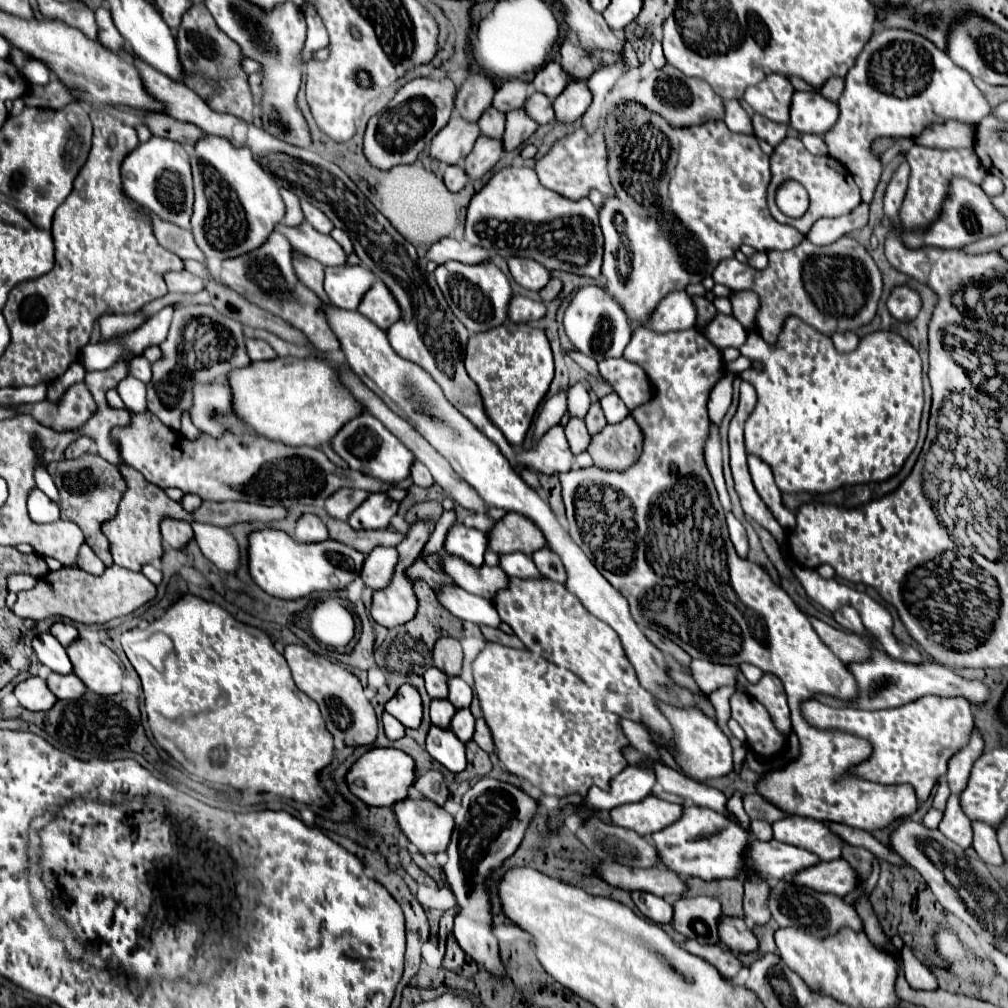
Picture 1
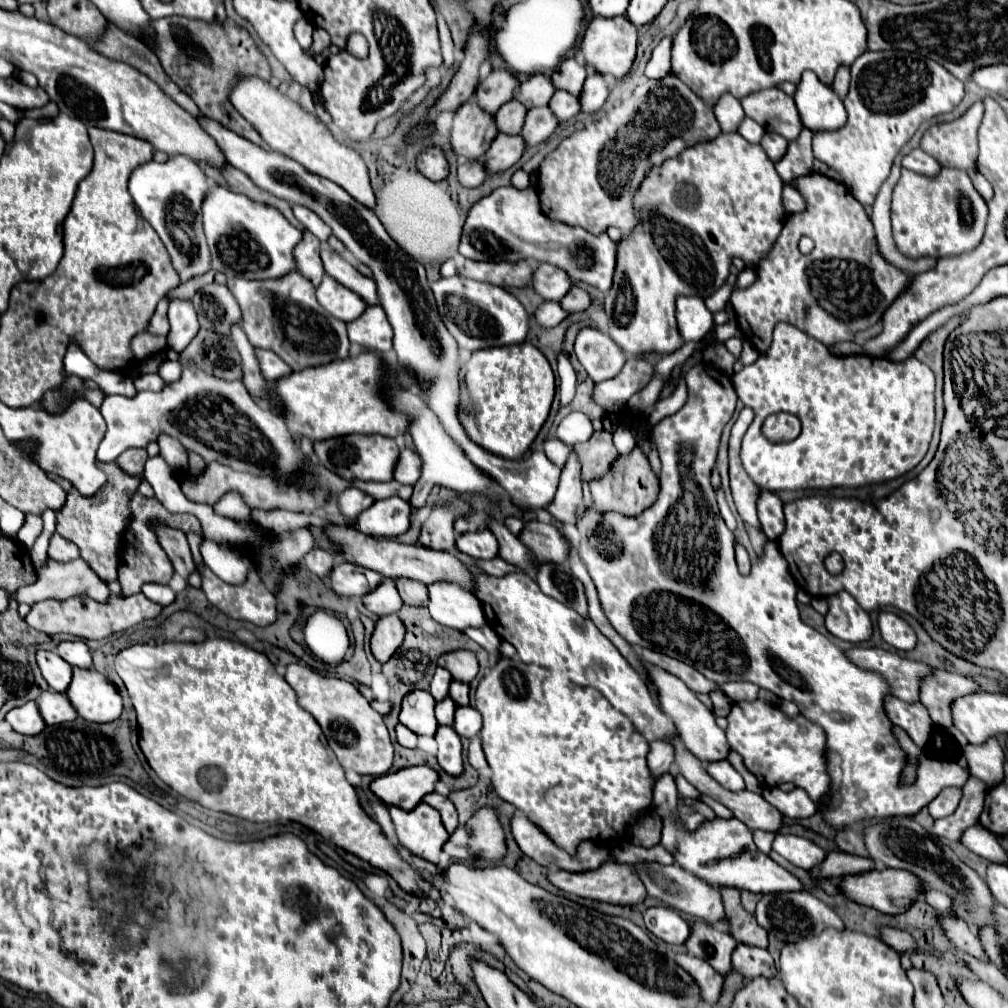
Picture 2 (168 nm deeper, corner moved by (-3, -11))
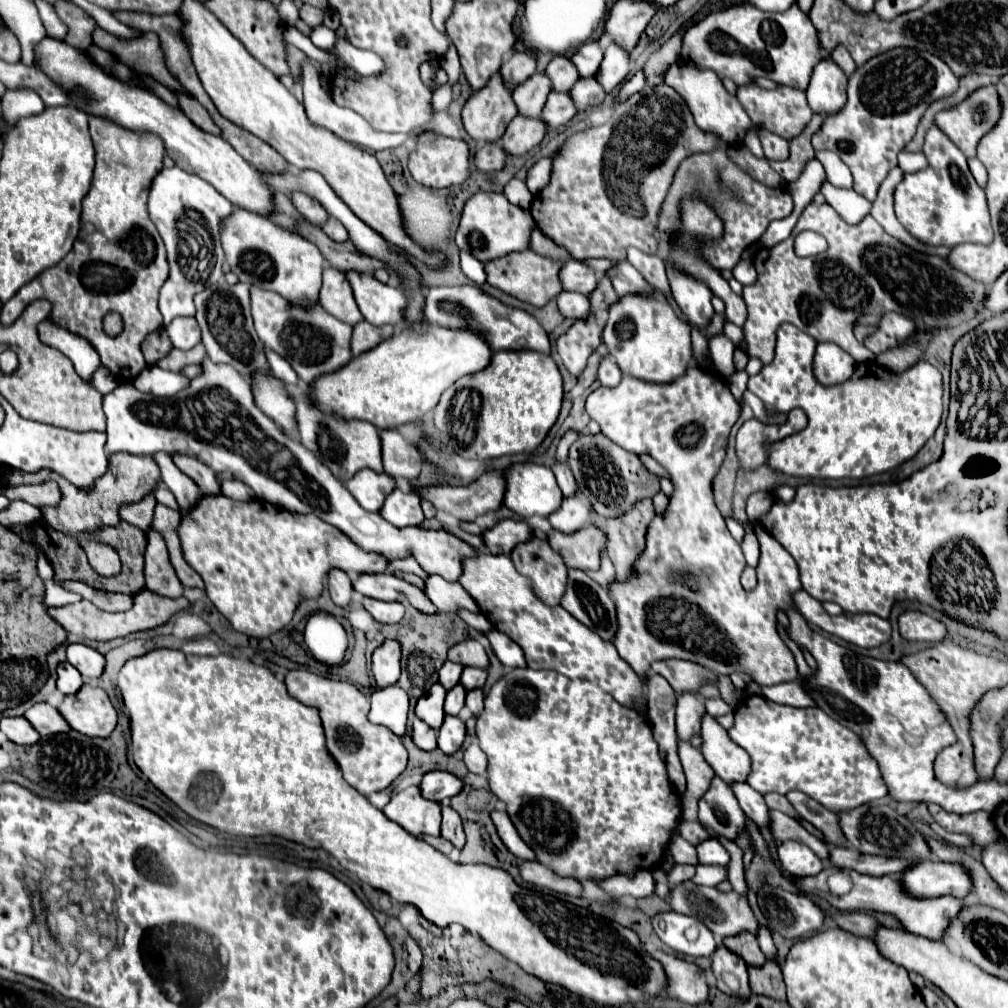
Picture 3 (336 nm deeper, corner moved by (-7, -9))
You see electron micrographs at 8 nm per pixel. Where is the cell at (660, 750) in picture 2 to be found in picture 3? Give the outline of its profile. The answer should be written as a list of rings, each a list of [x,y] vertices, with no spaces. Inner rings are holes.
[[[696,692],[678,694],[676,704],[676,734],[678,740],[690,740],[700,732],[700,714],[706,714],[704,698]]]

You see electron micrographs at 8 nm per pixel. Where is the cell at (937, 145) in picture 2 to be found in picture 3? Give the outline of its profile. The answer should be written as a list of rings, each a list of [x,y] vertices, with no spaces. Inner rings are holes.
[[[988,84],[982,86],[978,90],[974,90],[966,100],[962,100],[960,104],[942,110],[936,114],[936,124],[940,126],[940,130],[944,134],[948,134],[948,138],[968,156],[972,158],[972,154],[976,152],[976,146],[980,142],[980,138],[984,134],[988,134],[988,130],[992,130],[992,126],[996,126],[996,122],[1000,120],[1000,98],[996,94],[996,86]]]

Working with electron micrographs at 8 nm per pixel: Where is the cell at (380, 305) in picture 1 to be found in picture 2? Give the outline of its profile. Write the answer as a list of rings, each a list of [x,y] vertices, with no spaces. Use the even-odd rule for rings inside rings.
[[[380,304],[368,306],[360,318],[346,324],[352,344],[372,352],[388,352],[392,348],[392,326]]]

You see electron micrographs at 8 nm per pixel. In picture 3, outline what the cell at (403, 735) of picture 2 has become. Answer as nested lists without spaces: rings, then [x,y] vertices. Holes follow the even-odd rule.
[[[418,718],[414,720],[412,738],[414,738],[416,746],[420,746],[422,750],[434,750],[436,748],[436,730],[432,730],[426,722],[422,722]]]

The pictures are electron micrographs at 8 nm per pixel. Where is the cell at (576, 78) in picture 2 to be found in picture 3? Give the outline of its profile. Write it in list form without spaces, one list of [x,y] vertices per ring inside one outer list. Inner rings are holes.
[[[586,42],[584,46],[580,46],[578,52],[572,54],[572,62],[576,64],[578,72],[582,78],[588,78],[588,76],[594,76],[600,68],[600,62],[604,58],[604,50],[600,46],[600,42]]]

